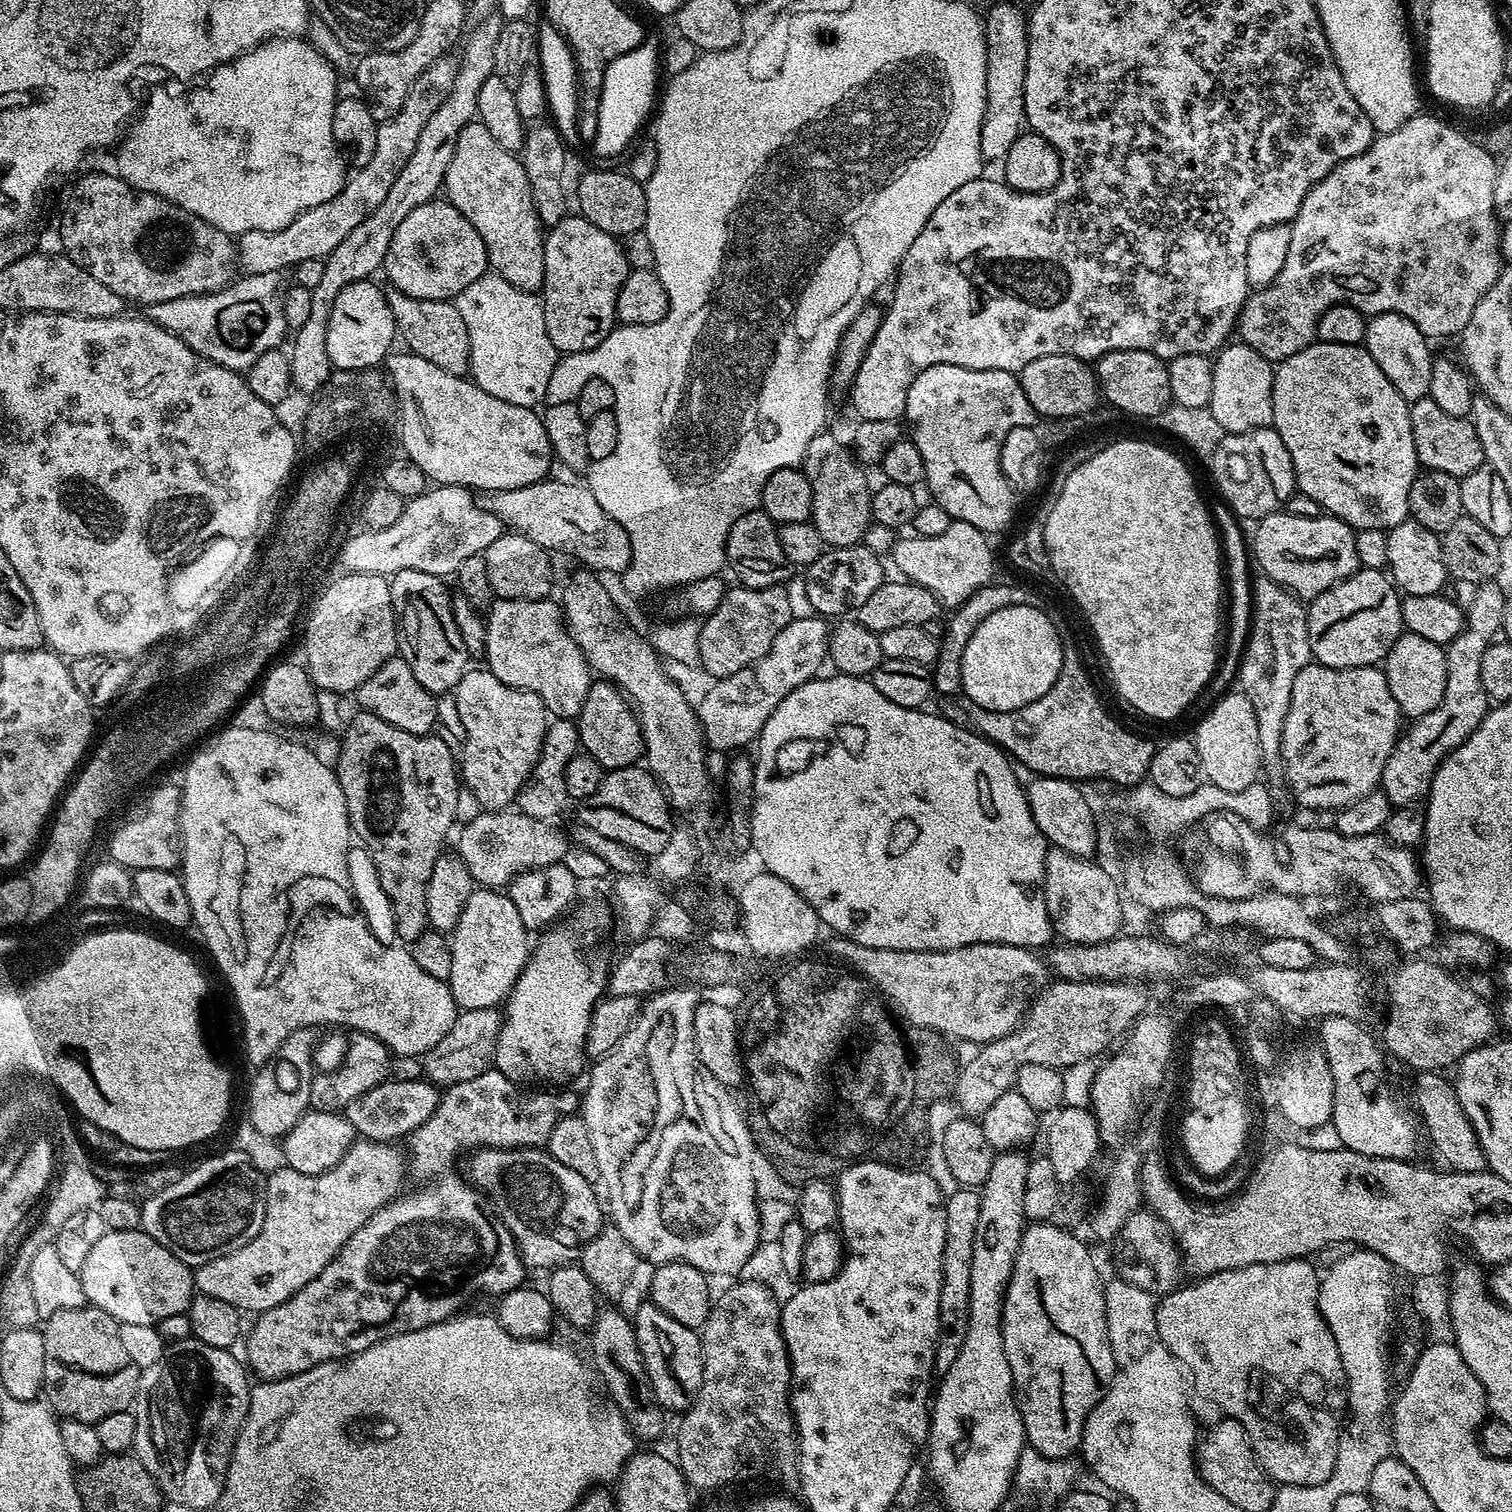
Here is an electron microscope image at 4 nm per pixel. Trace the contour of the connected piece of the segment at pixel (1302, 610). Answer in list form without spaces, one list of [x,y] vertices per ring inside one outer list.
[[[1260,574],[1252,581],[1252,628],[1248,631],[1248,645],[1240,658],[1238,688],[1254,706],[1258,718],[1258,750],[1265,773],[1281,775],[1282,730],[1286,726],[1286,714],[1290,714],[1290,693],[1294,691],[1294,678],[1312,660],[1310,634],[1308,633],[1308,609],[1305,601],[1292,595],[1270,577]]]

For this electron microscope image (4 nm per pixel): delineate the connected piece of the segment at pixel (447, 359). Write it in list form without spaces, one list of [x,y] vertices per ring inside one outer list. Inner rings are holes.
[[[389,287],[386,295],[390,314],[396,319],[399,339],[404,339],[403,347],[411,355],[426,358],[426,362],[434,362],[434,366],[442,366],[442,370],[455,376],[464,376],[469,371],[470,338],[466,334],[466,322],[462,322],[462,314],[458,314],[455,303],[410,298],[394,287]]]

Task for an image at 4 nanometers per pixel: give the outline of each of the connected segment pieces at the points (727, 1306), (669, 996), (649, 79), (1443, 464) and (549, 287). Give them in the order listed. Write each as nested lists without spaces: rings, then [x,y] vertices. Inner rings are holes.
[[[760,1280],[732,1284],[715,1297],[706,1318],[700,1345],[704,1355],[702,1386],[692,1407],[679,1417],[676,1448],[680,1451],[680,1472],[693,1489],[716,1492],[747,1480],[773,1480],[776,1484],[795,1485],[798,1480],[798,1437],[792,1417],[792,1362],[780,1329],[781,1301]]]
[[[665,986],[649,995],[643,1001],[642,1007],[633,1021],[627,1034],[617,1042],[612,1050],[597,1059],[592,1065],[592,1077],[588,1080],[588,1089],[582,1092],[582,1115],[590,1130],[590,1143],[594,1146],[594,1158],[598,1161],[599,1183],[604,1184],[603,1195],[606,1197],[606,1208],[612,1211],[611,1223],[618,1230],[622,1230],[630,1246],[634,1246],[637,1257],[641,1261],[649,1260],[652,1266],[669,1264],[670,1262],[682,1262],[694,1266],[700,1272],[709,1277],[732,1276],[740,1272],[748,1264],[748,1259],[756,1252],[756,1247],[762,1244],[760,1234],[760,1205],[756,1196],[756,1184],[752,1181],[752,1152],[754,1156],[754,1141],[752,1132],[749,1131],[745,1113],[736,1109],[732,1101],[729,1089],[702,1066],[702,1062],[696,1053],[696,1039],[694,1038],[694,1014],[698,997],[692,988],[672,988]],[[698,1128],[702,1128],[704,1138],[710,1138],[710,1150],[714,1150],[714,1160],[710,1164],[718,1166],[718,1170],[724,1172],[724,1168],[730,1172],[732,1168],[732,1182],[710,1182],[702,1180],[702,1174],[698,1174]]]
[[[645,38],[637,48],[614,58],[614,62],[608,64],[598,110],[598,130],[595,140],[590,144],[590,148],[593,148],[598,155],[616,156],[619,152],[627,153],[629,151],[630,145],[637,139],[637,137],[635,138],[636,131],[643,126],[648,111],[650,111],[650,116],[657,103],[656,68],[658,72],[661,64],[661,49],[658,44],[656,48],[652,38]],[[652,103],[654,103],[653,108]]]
[[[1428,395],[1411,401],[1410,430],[1414,430],[1416,463],[1421,469],[1463,478],[1485,467],[1482,442],[1478,442],[1478,430],[1471,419],[1444,413]]]
[[[565,214],[562,222],[547,229],[544,238],[542,299],[546,318],[546,334],[550,334],[550,342],[554,342],[557,353],[560,354],[594,350],[598,342],[602,342],[612,333],[612,329],[618,324],[616,319],[618,290],[622,290],[622,282],[630,271],[624,254],[624,245],[617,237],[598,229],[581,214],[572,215]]]

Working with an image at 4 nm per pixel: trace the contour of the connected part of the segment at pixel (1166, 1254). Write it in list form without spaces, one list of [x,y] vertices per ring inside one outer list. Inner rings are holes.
[[[1141,1210],[1130,1214],[1122,1226],[1118,1237],[1120,1244],[1119,1279],[1153,1294],[1167,1294],[1181,1283],[1182,1257],[1167,1228],[1151,1210]]]

